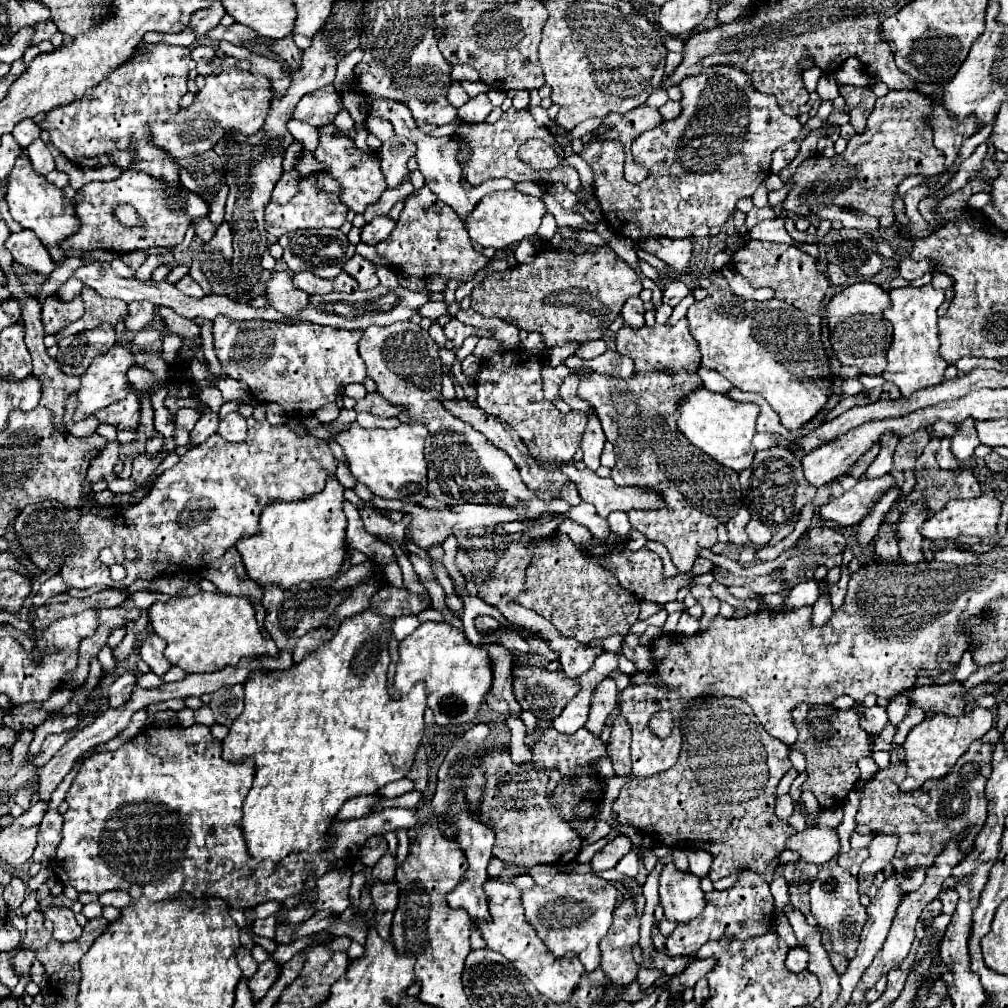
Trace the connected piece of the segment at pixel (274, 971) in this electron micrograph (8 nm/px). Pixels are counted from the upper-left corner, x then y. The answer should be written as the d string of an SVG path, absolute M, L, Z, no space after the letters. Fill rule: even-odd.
M266 960L258 966L258 972L248 982L254 1000L260 1000L268 992L268 988L280 978L280 972L282 972L282 966L278 966L274 960Z

